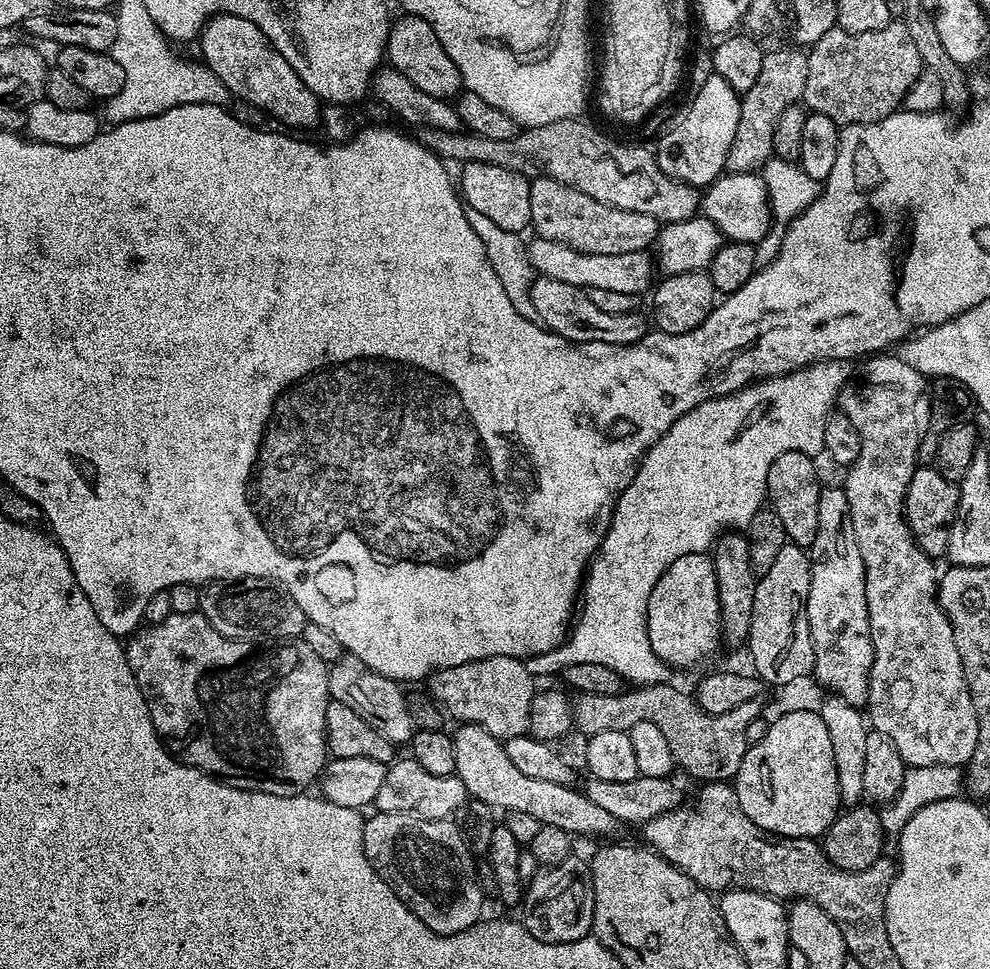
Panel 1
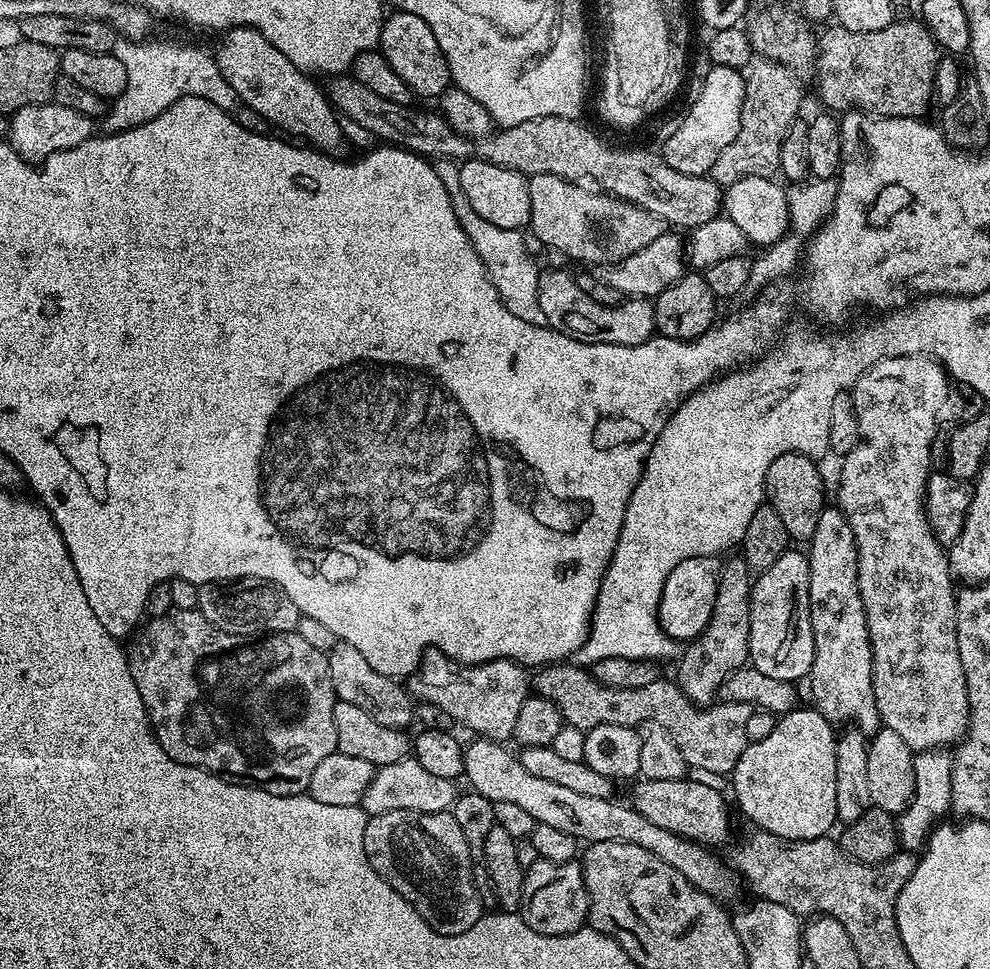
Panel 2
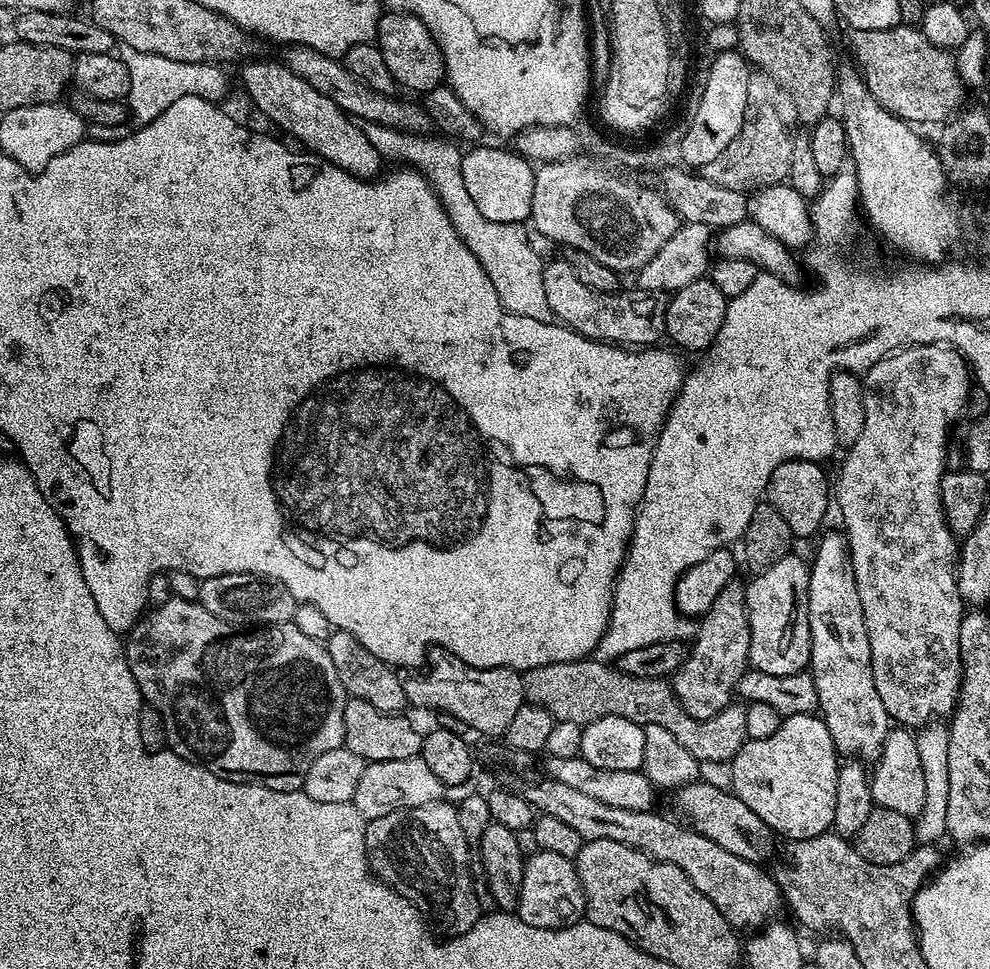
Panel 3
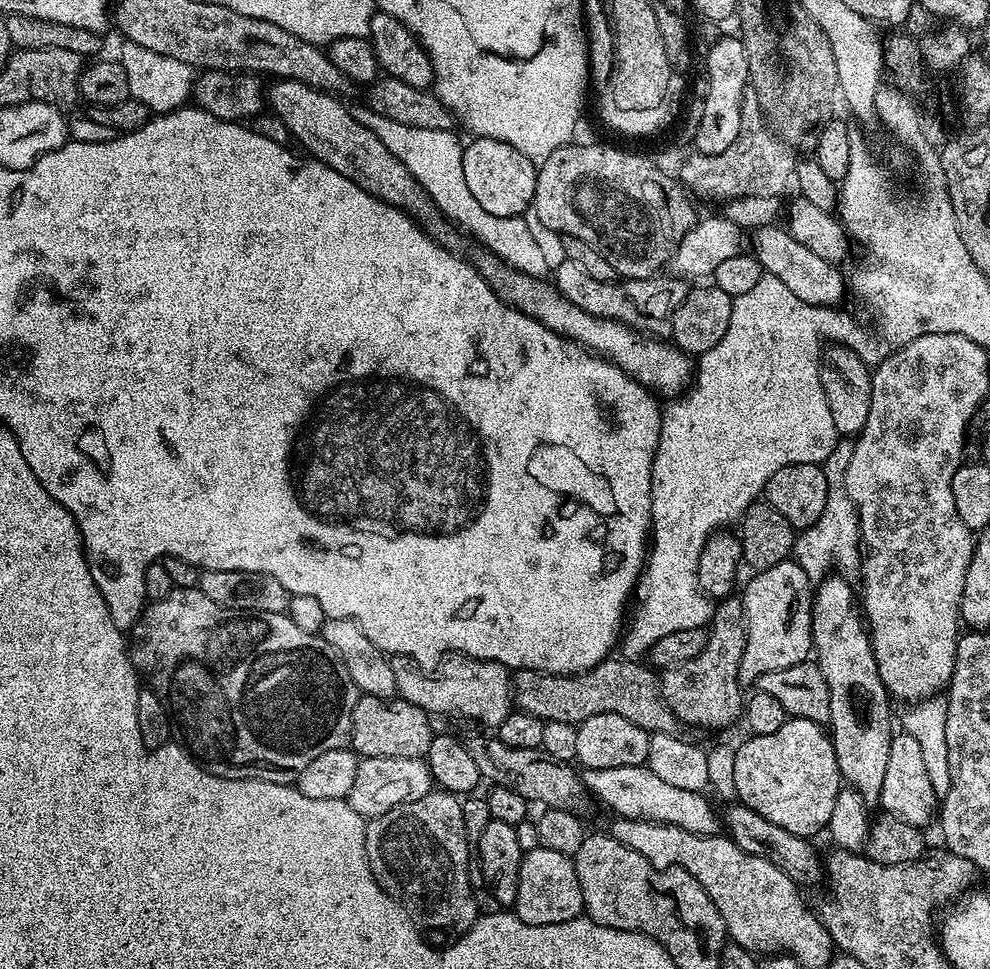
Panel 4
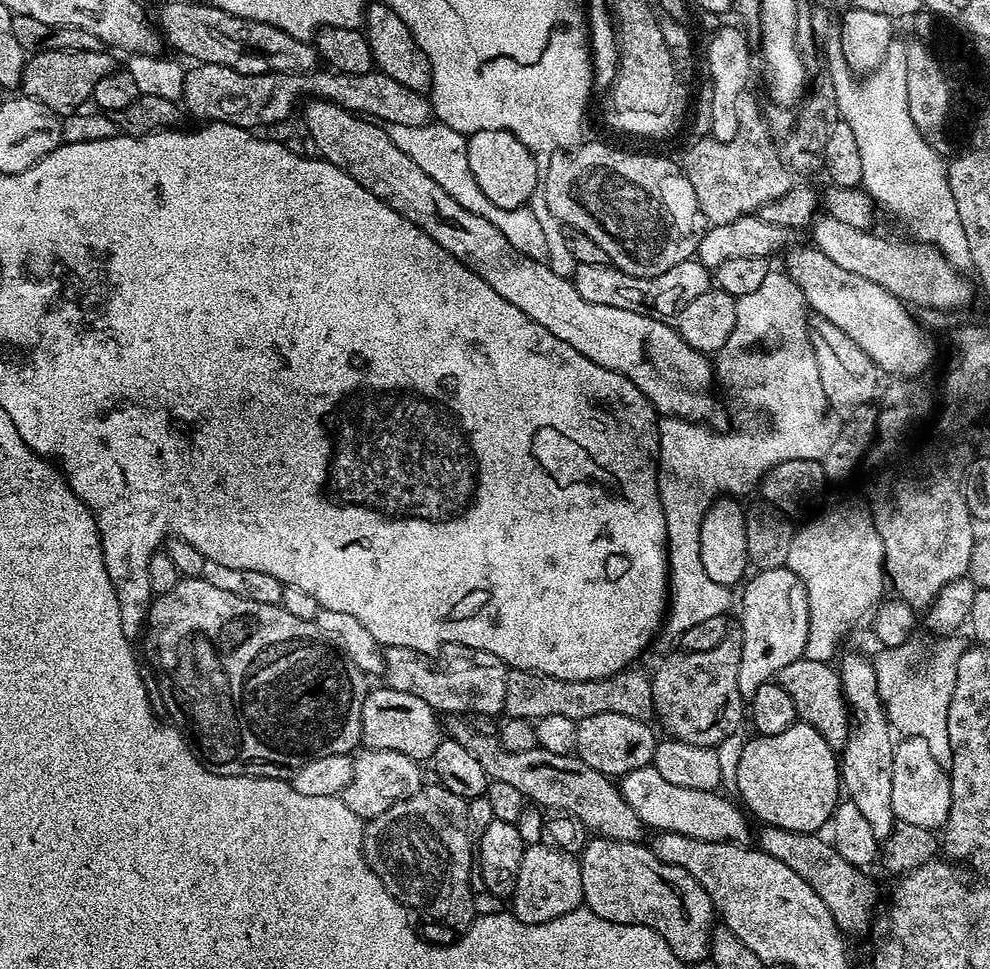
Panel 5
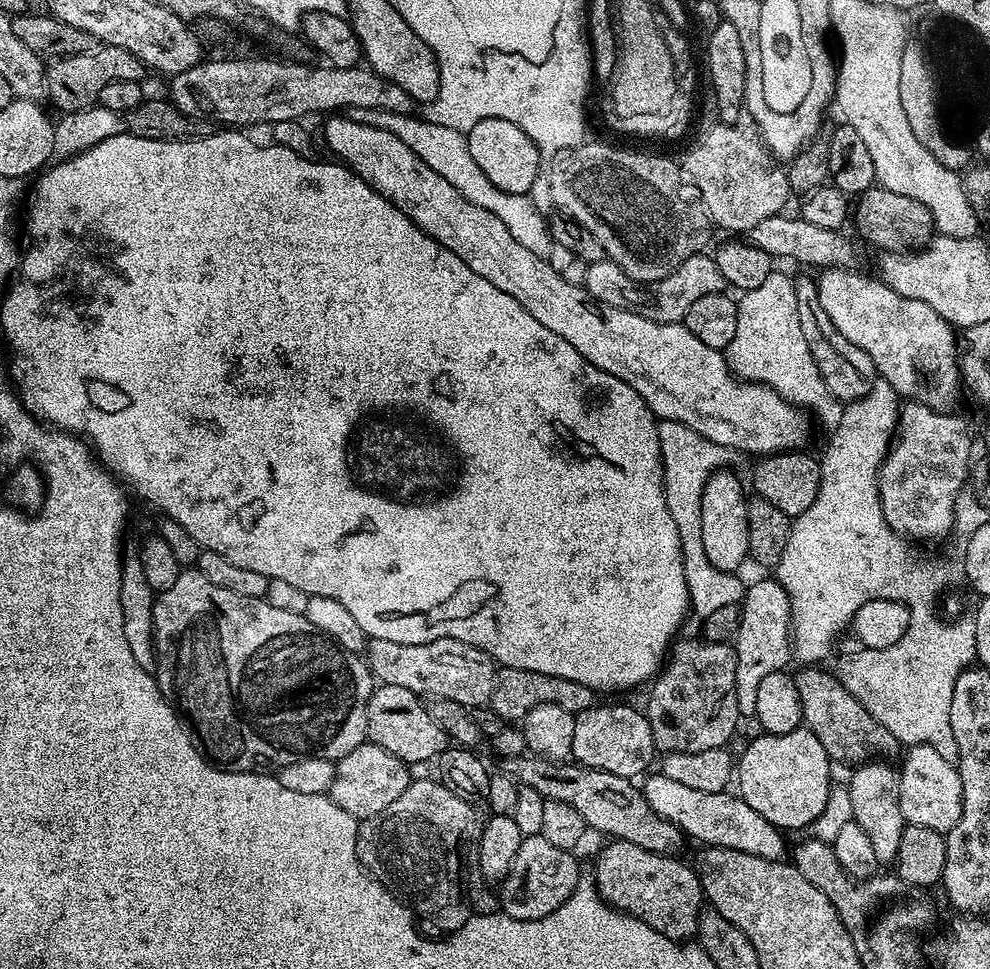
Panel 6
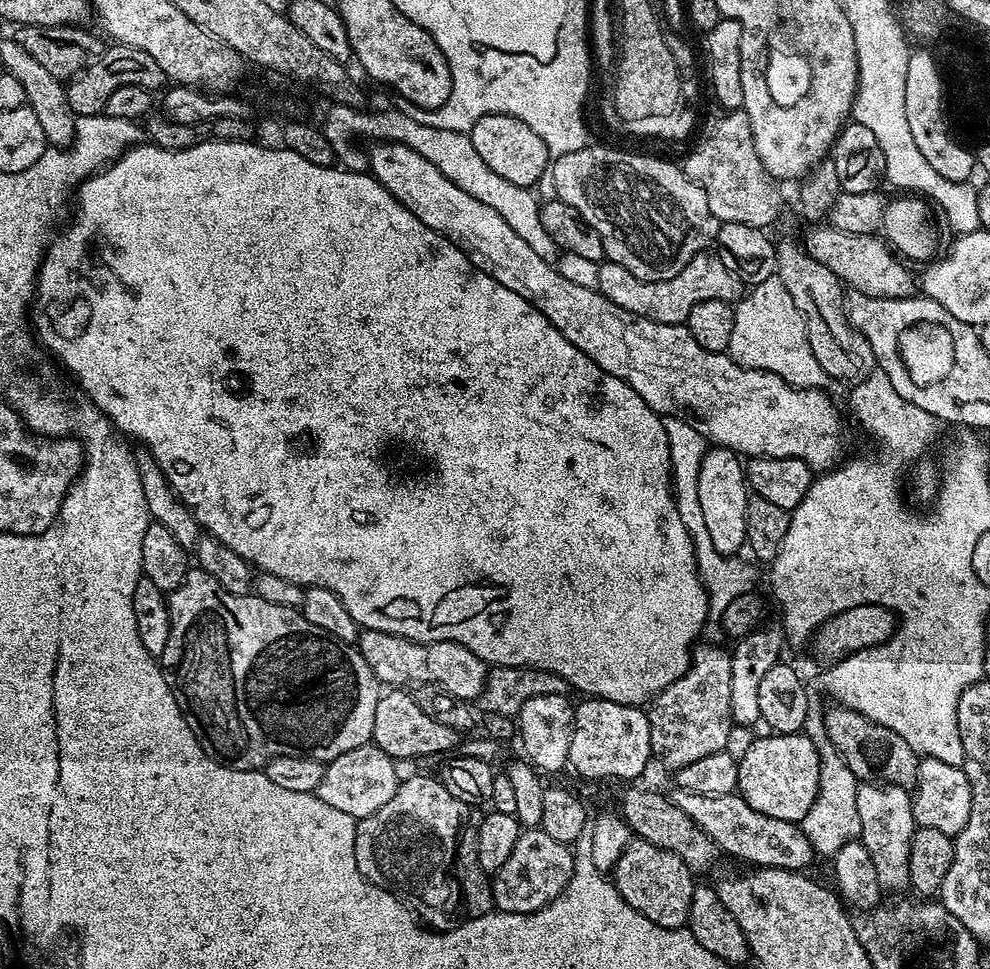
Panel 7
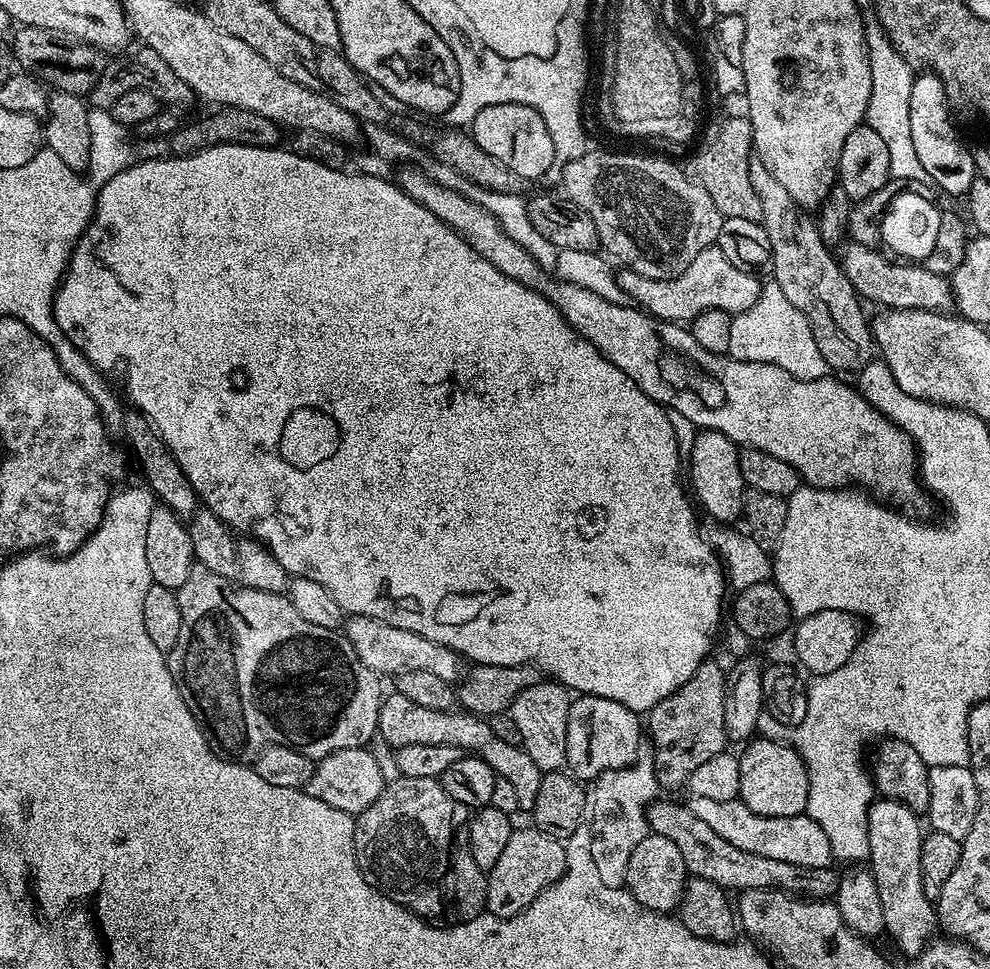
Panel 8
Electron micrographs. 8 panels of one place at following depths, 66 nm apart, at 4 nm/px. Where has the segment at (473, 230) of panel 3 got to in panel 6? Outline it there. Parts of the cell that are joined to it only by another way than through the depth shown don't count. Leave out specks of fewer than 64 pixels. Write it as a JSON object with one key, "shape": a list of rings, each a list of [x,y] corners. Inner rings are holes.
{"shape":[[[381,110],[375,113],[374,123],[378,130],[390,130],[390,134],[398,134],[398,138],[402,138],[402,142],[406,142],[406,146],[410,146],[410,150],[414,150],[414,154],[418,154],[418,158],[422,158],[422,162],[434,170],[434,174],[442,174],[442,178],[446,178],[446,182],[450,182],[458,194],[470,198],[474,206],[482,206],[490,210],[490,214],[498,214],[498,218],[506,222],[506,230],[510,230],[510,234],[514,234],[514,238],[518,238],[526,250],[534,250],[534,254],[545,258],[551,255],[554,245],[546,216],[538,212],[528,194],[506,194],[506,190],[498,190],[498,186],[494,186],[494,182],[482,174],[478,162],[474,162],[470,155],[465,133],[450,130],[450,126],[438,126],[416,114],[403,115]]]}

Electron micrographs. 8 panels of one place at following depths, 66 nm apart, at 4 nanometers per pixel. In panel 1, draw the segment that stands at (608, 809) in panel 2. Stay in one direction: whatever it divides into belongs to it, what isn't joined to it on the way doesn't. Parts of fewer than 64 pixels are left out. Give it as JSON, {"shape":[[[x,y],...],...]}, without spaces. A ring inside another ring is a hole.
{"shape":[[[461,723],[457,732],[451,733],[454,742],[455,775],[466,786],[469,797],[501,813],[521,812],[538,818],[540,824],[558,826],[573,838],[580,836],[608,836],[618,827],[614,814],[594,806],[579,787],[554,782],[541,782],[538,778],[526,778],[510,762],[502,741],[477,724]]]}

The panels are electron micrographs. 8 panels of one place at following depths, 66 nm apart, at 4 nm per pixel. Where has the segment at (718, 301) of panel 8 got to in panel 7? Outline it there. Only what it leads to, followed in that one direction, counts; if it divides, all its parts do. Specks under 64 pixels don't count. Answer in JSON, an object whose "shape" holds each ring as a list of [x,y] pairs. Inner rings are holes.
{"shape":[[[712,250],[702,251],[690,258],[690,262],[686,262],[686,266],[674,274],[674,278],[665,280],[643,280],[630,274],[626,266],[604,262],[597,270],[595,287],[607,300],[614,302],[614,306],[622,306],[622,310],[630,310],[642,318],[663,324],[684,324],[690,310],[694,310],[698,302],[736,302],[742,296],[740,280],[730,270],[726,270],[726,266],[722,266],[719,255]]]}

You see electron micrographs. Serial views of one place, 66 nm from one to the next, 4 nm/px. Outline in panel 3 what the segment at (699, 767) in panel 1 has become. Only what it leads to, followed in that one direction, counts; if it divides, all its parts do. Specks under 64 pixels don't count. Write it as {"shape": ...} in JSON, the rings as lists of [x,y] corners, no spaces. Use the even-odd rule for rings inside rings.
{"shape":[[[599,658],[538,666],[523,673],[523,678],[525,701],[534,706],[542,706],[542,710],[550,713],[557,722],[585,725],[598,718],[613,716],[630,718],[630,722],[635,724],[662,726],[665,730],[670,730],[670,734],[674,734],[674,738],[678,738],[678,742],[682,742],[682,746],[686,746],[686,750],[690,750],[690,754],[694,754],[694,758],[705,765],[727,765],[748,739],[746,707],[743,703],[733,702],[714,714],[714,718],[699,720],[682,710],[668,680],[634,678]]]}

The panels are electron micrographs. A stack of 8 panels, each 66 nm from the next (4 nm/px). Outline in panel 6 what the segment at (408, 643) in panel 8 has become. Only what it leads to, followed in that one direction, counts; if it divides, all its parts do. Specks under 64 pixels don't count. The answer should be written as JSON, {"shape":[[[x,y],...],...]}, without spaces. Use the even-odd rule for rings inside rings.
{"shape":[[[371,638],[366,644],[368,669],[380,684],[402,686],[421,698],[448,698],[468,709],[485,707],[492,699],[498,665],[485,652],[454,638],[438,638],[429,644],[390,642]]]}

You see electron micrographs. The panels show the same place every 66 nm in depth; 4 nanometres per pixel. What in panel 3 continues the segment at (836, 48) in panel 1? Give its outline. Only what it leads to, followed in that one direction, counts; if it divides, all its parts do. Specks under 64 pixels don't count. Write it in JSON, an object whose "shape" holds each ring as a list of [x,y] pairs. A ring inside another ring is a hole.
{"shape":[[[899,24],[886,30],[858,31],[849,33],[850,50],[863,74],[862,82],[872,97],[890,113],[916,126],[951,121],[965,105],[966,86],[962,80],[959,59],[951,49],[934,46],[926,38],[923,29]]]}

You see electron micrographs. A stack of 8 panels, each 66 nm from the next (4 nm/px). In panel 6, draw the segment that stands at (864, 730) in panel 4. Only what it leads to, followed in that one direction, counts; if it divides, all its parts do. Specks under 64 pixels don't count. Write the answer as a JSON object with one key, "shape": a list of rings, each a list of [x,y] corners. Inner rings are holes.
{"shape":[[[865,762],[859,766],[851,769],[852,777],[848,780],[848,808],[850,811],[851,819],[855,820],[858,826],[862,826],[862,830],[865,831],[866,835],[870,837],[870,842],[874,849],[874,855],[878,857],[878,862],[881,866],[891,865],[895,861],[896,855],[898,854],[898,842],[902,842],[902,830],[904,829],[905,822],[902,818],[902,806],[898,802],[898,786],[900,785],[900,777],[895,767],[891,768],[891,763],[888,762]]]}

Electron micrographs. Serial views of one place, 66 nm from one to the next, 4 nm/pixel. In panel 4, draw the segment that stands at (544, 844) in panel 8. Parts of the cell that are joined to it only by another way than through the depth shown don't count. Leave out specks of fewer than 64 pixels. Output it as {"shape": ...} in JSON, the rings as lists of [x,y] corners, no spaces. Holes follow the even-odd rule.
{"shape":[[[542,847],[525,852],[518,874],[518,898],[514,905],[514,915],[527,924],[550,926],[575,920],[583,912],[584,899],[582,886],[578,886],[575,859],[558,854],[558,850]]]}

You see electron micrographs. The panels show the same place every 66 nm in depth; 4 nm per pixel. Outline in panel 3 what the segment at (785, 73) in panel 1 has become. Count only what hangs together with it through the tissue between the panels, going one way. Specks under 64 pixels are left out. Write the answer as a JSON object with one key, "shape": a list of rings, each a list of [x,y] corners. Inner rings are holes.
{"shape":[[[759,70],[753,71],[748,77],[746,86],[746,114],[742,122],[742,130],[702,170],[702,174],[710,182],[718,186],[737,190],[759,190],[772,184],[782,184],[788,179],[790,170],[791,148],[794,139],[788,128],[797,127],[794,102],[782,86],[773,84],[768,75]]]}

